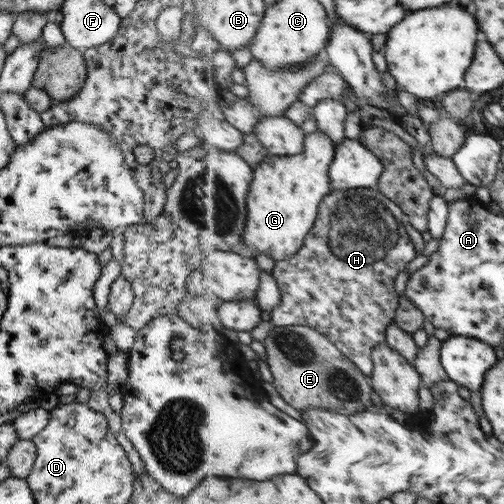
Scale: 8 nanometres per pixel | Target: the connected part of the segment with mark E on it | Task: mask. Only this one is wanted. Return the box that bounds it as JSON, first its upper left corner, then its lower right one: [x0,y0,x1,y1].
[265,325,374,416]

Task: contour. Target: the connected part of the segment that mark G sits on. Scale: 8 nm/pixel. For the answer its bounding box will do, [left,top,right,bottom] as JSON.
[245,130,337,261]

